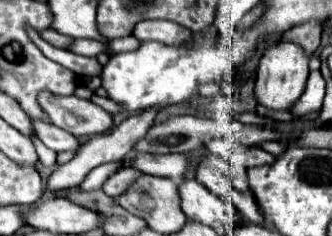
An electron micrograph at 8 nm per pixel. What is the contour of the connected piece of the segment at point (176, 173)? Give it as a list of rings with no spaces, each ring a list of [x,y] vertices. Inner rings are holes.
[[[137,153],[125,161],[125,167],[133,167],[147,175],[169,177],[173,181],[183,179],[185,165],[187,165],[185,155],[143,155],[143,153]]]

